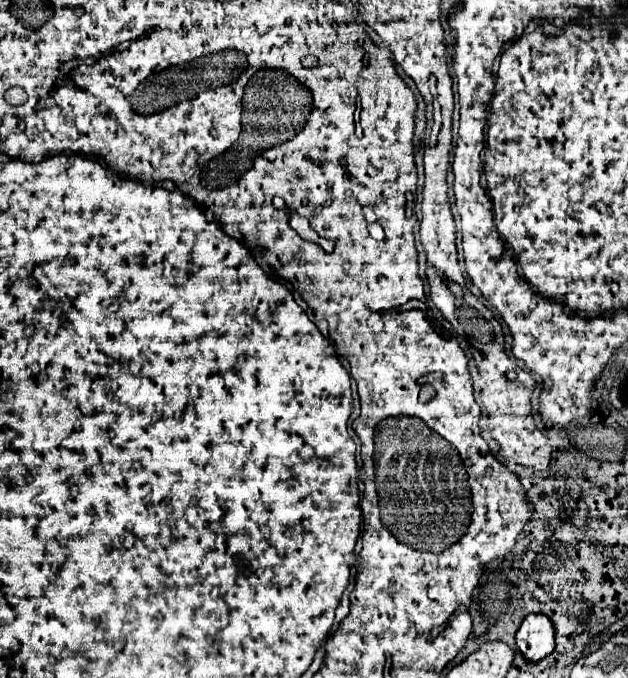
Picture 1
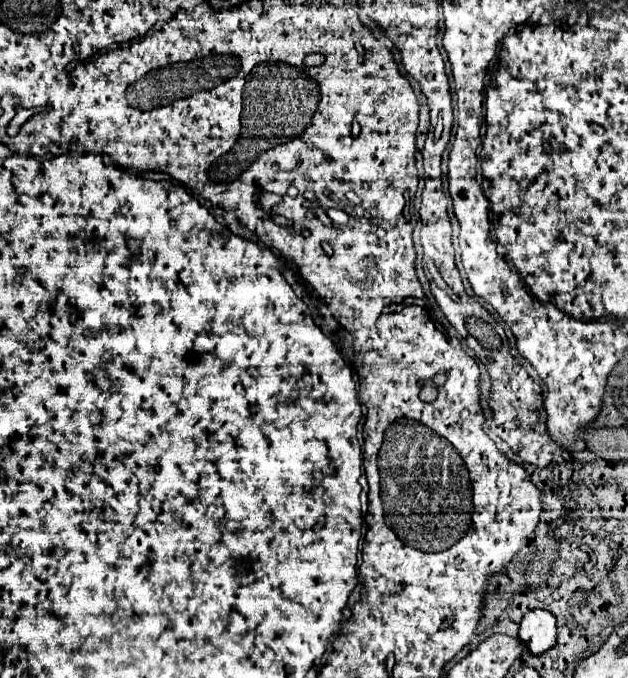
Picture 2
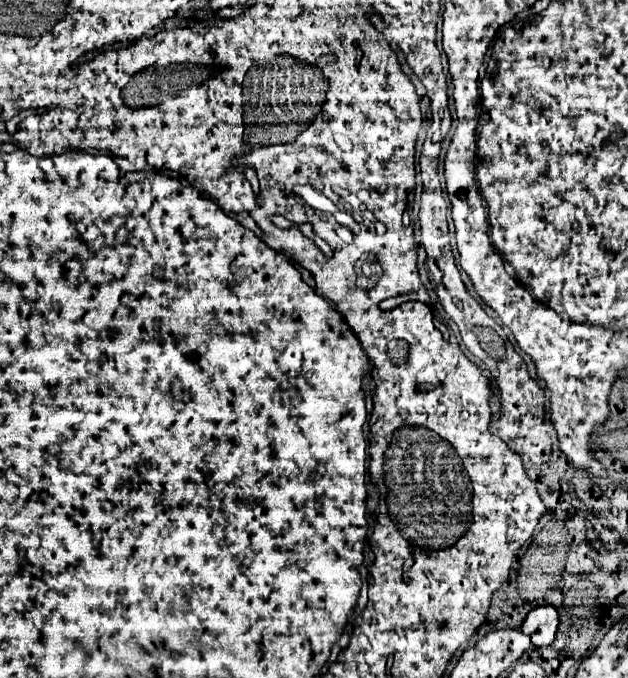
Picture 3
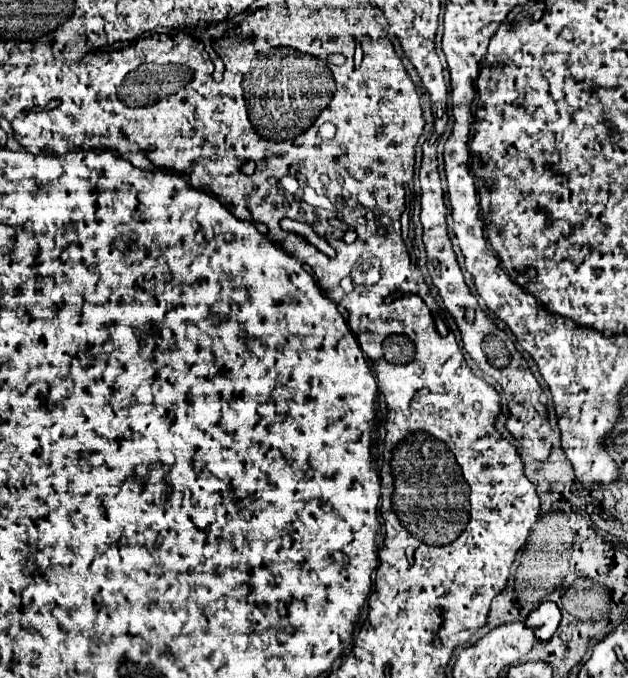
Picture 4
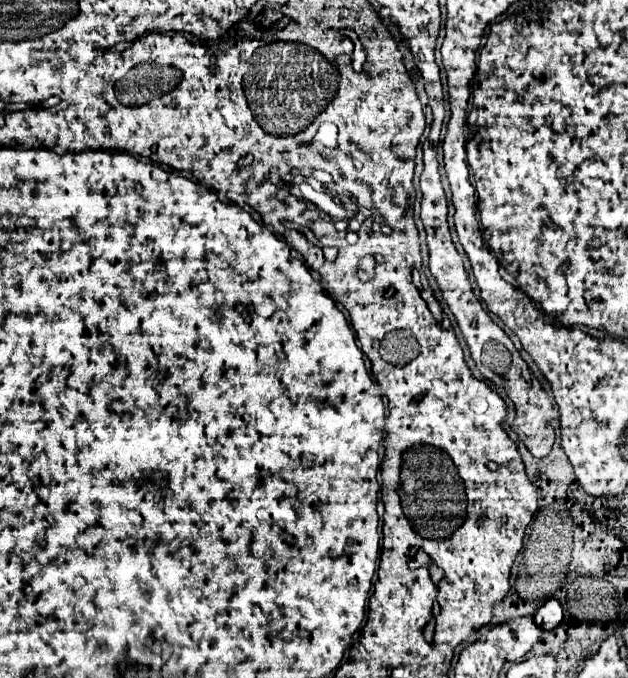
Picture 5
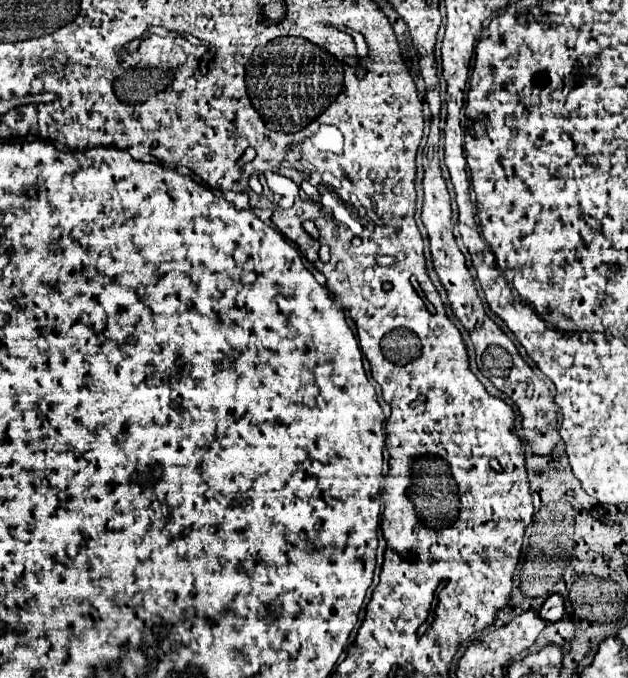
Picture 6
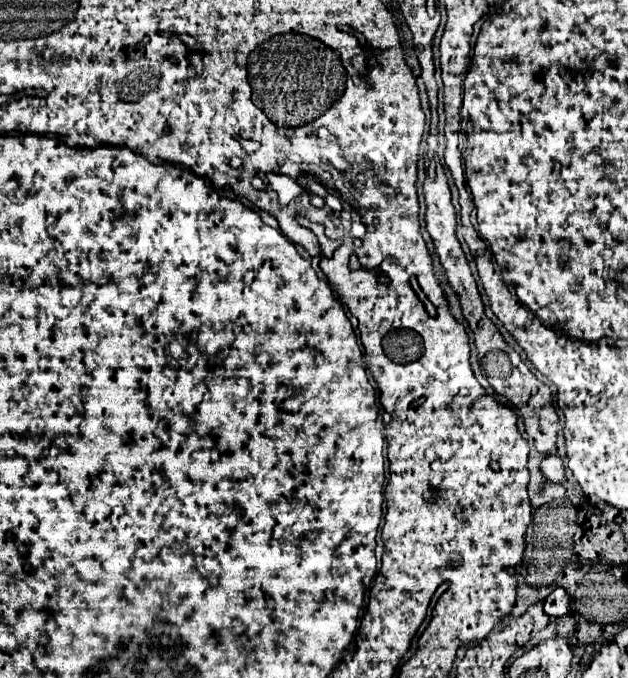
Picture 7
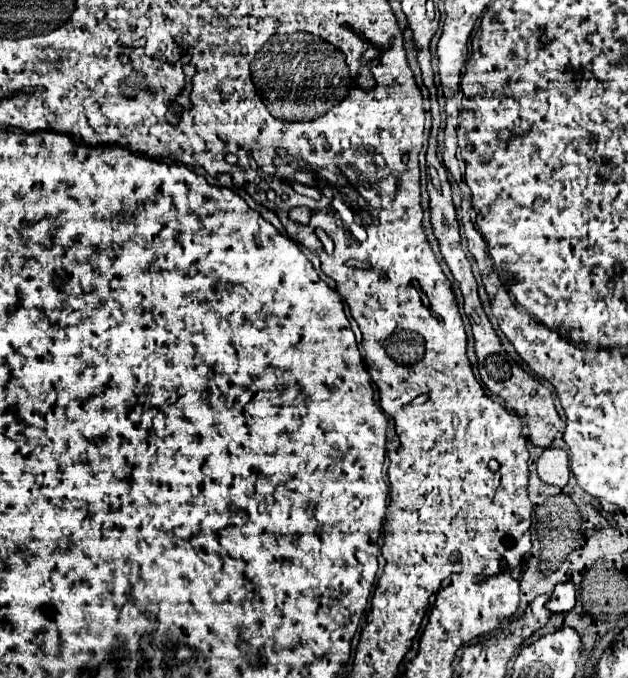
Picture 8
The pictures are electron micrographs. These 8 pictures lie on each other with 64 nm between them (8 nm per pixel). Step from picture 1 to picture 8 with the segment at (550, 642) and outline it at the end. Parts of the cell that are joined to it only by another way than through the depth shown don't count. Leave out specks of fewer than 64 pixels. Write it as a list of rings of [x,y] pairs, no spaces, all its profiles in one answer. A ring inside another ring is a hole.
[[[564,582],[564,584],[558,584],[548,600],[548,608],[550,612],[554,614],[562,614],[562,612],[568,612],[574,608],[574,602],[576,602],[576,588],[572,582]]]

